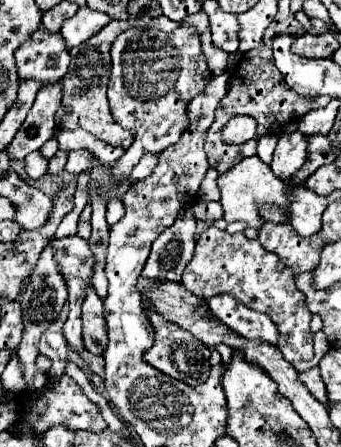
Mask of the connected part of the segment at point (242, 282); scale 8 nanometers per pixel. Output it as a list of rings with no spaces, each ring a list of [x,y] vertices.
[[[209,226],[197,240],[195,254],[185,268],[183,284],[189,292],[209,300],[209,294],[235,294],[251,310],[267,314],[279,328],[277,348],[287,362],[313,358],[313,334],[309,330],[311,312],[305,304],[305,294],[297,290],[295,276],[281,264],[279,256],[261,248],[257,240],[245,238],[243,232],[227,234]]]

